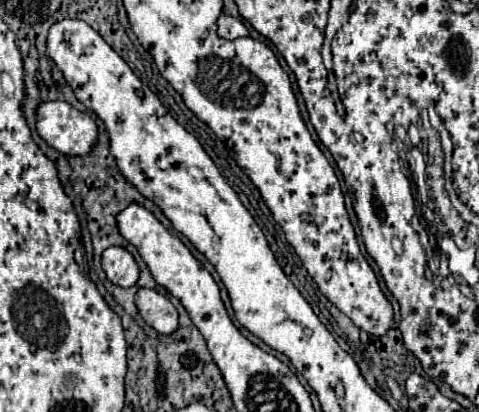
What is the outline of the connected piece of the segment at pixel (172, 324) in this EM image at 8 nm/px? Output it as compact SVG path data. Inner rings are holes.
M139 289L135 303L145 323L153 327L157 333L169 335L179 327L177 309L165 295L157 293L155 289Z

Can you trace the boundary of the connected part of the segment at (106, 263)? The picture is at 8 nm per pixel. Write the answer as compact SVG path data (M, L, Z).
M109 247L103 253L103 271L113 285L119 287L133 287L139 279L139 265L135 263L133 255L123 247Z

